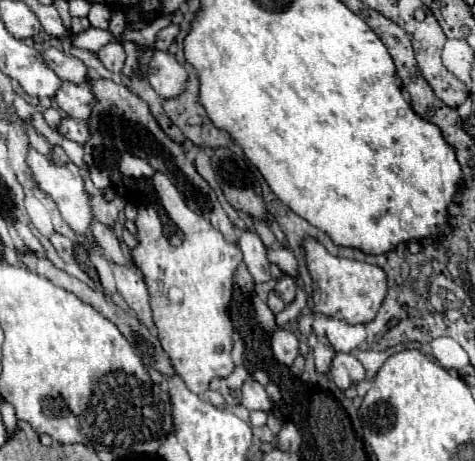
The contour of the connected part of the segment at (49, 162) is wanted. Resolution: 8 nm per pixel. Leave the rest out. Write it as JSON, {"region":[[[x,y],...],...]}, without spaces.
{"region":[[[28,147],[28,155],[26,155],[26,163],[30,167],[32,179],[38,183],[38,187],[50,195],[62,215],[62,219],[72,227],[72,231],[76,235],[84,235],[88,237],[92,243],[96,243],[94,235],[90,233],[90,223],[94,221],[94,213],[92,213],[92,205],[90,205],[90,193],[86,191],[84,179],[80,175],[80,167],[72,161],[60,165],[52,155],[42,155],[40,151],[36,151],[34,147]]]}

